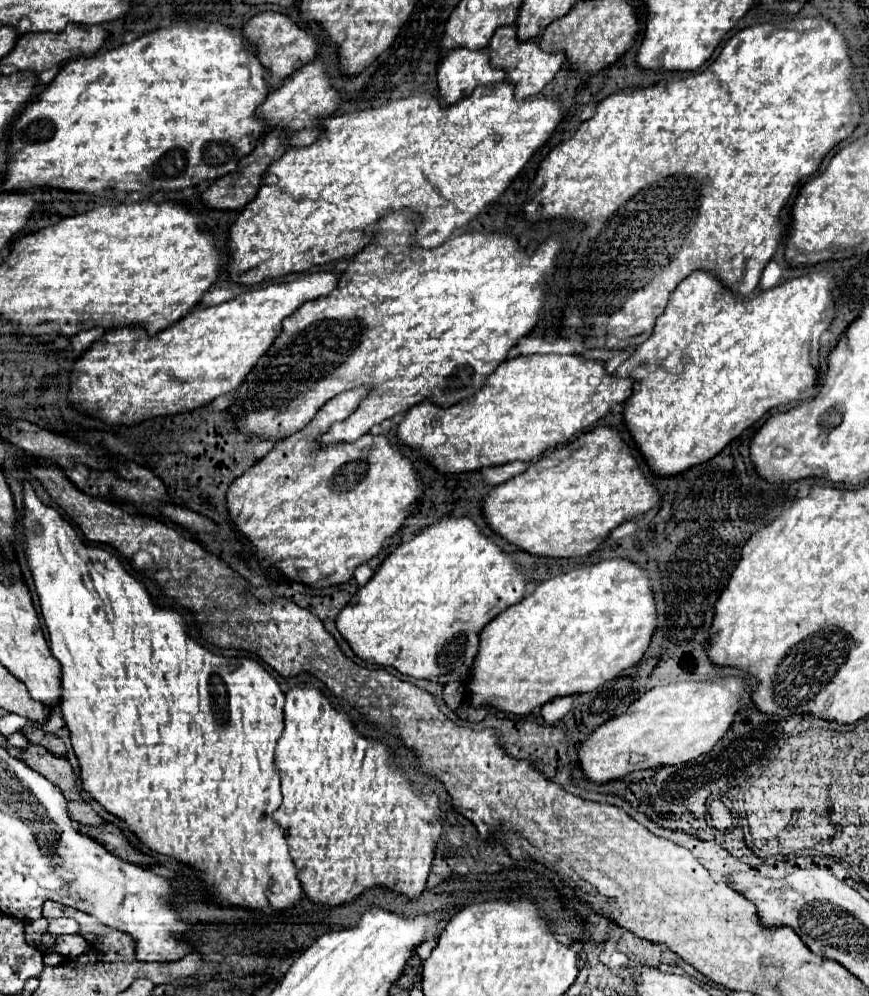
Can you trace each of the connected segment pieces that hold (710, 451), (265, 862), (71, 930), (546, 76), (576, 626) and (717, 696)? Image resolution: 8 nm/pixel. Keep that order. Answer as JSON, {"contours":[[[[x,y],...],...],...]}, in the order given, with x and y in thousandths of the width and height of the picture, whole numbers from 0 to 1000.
{"contours":[[[[800,273],[793,279],[788,279],[772,295],[770,305],[765,309],[765,313],[756,319],[754,331],[747,337],[745,343],[740,343],[738,347],[731,349],[731,353],[724,357],[724,361],[719,361],[708,376],[722,378],[728,382],[728,396],[722,402],[719,410],[717,410],[717,426],[722,428],[731,448],[735,450],[738,458],[742,460],[745,468],[749,470],[751,476],[756,478],[779,478],[802,466],[809,466],[818,460],[823,460],[841,442],[846,442],[855,432],[860,432],[862,428],[867,428],[871,422],[876,422],[885,412],[910,406],[910,404],[926,404],[933,402],[940,392],[938,392],[938,384],[940,384],[940,369],[942,369],[942,337],[954,329],[961,309],[959,309],[959,287],[961,281],[954,273],[929,273],[919,279],[913,279],[903,285],[896,285],[883,293],[871,293],[867,297],[867,301],[853,301],[848,299],[841,291],[834,291],[834,287],[830,287],[830,283],[825,279],[820,279],[820,275],[814,273]]],[[[29,486],[26,492],[26,508],[29,508],[29,540],[31,540],[31,562],[38,574],[38,582],[43,588],[43,596],[47,602],[47,614],[56,633],[59,655],[72,669],[72,703],[70,713],[82,735],[82,749],[91,763],[93,773],[93,787],[96,793],[102,795],[107,803],[112,803],[125,817],[139,821],[148,835],[153,835],[162,847],[174,851],[176,855],[190,857],[220,869],[238,894],[245,898],[245,906],[250,910],[270,910],[270,912],[289,912],[303,918],[316,918],[333,912],[339,912],[346,904],[346,890],[342,884],[342,871],[330,853],[328,837],[316,823],[312,823],[314,815],[323,807],[323,793],[321,793],[321,777],[316,771],[316,749],[326,735],[326,707],[328,699],[319,689],[316,681],[303,673],[289,661],[254,661],[241,655],[238,651],[229,649],[217,637],[215,629],[206,614],[197,610],[181,610],[169,596],[167,588],[146,576],[139,568],[137,559],[121,550],[107,550],[100,546],[91,546],[91,538],[82,534],[82,526],[75,524],[68,514],[47,506],[36,486]]],[[[68,922],[56,924],[54,936],[64,943],[69,939],[90,938],[90,928],[81,922]]],[[[577,26],[565,42],[563,42],[563,52],[565,52],[565,64],[570,68],[577,68],[583,72],[583,82],[588,82],[593,86],[593,98],[602,100],[602,98],[611,98],[618,96],[634,80],[636,76],[643,72],[643,68],[650,62],[650,54],[632,54],[625,52],[618,44],[618,40],[606,40],[600,42],[593,34],[593,26]]],[[[715,560],[694,562],[627,582],[613,592],[613,596],[581,612],[581,616],[567,620],[567,624],[554,633],[551,653],[537,685],[540,707],[544,707],[544,711],[567,709],[577,715],[602,719],[639,701],[682,695],[687,689],[738,663],[754,633],[754,618],[747,576]]],[[[823,681],[820,685],[772,685],[765,689],[754,689],[733,701],[715,719],[692,727],[666,751],[666,769],[673,783],[682,787],[699,787],[703,783],[719,781],[726,775],[756,771],[756,769],[777,769],[784,765],[800,763],[807,757],[814,757],[839,733],[848,713],[850,701],[855,699],[855,683]]]]}

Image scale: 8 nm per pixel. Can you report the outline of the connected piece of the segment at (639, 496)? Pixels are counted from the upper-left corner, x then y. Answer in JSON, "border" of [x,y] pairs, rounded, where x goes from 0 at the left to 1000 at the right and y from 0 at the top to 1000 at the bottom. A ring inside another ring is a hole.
{"border":[[[685,430],[682,434],[669,436],[650,450],[613,462],[602,476],[570,488],[554,504],[554,514],[563,530],[574,536],[581,544],[600,550],[613,558],[629,560],[662,560],[680,556],[705,530],[717,526],[722,520],[742,516],[758,504],[756,492],[738,472],[738,464],[731,452],[715,442],[703,430]]]}

